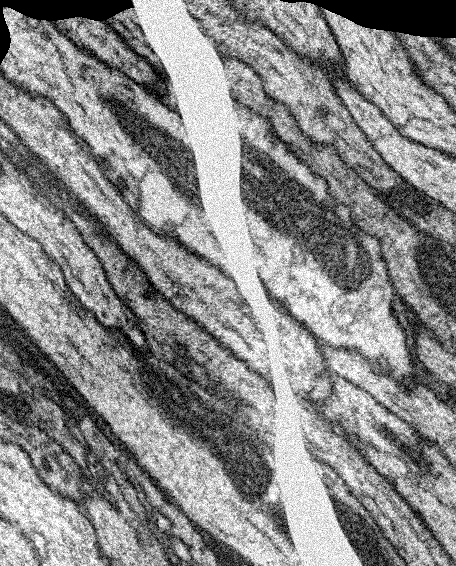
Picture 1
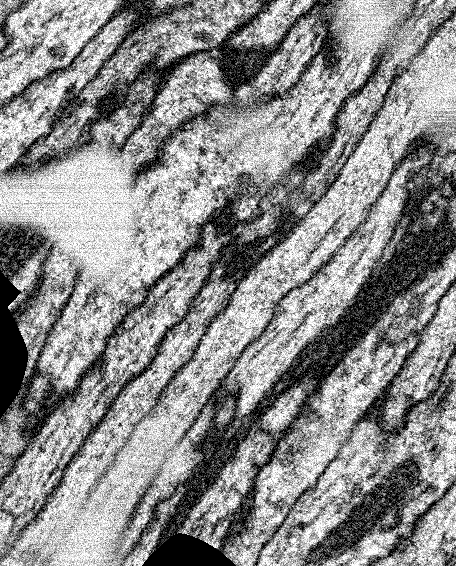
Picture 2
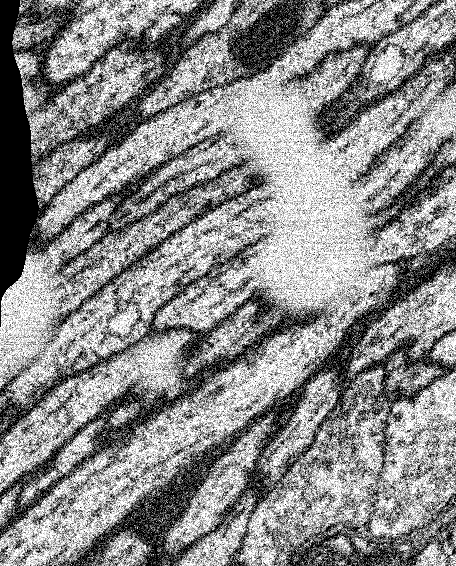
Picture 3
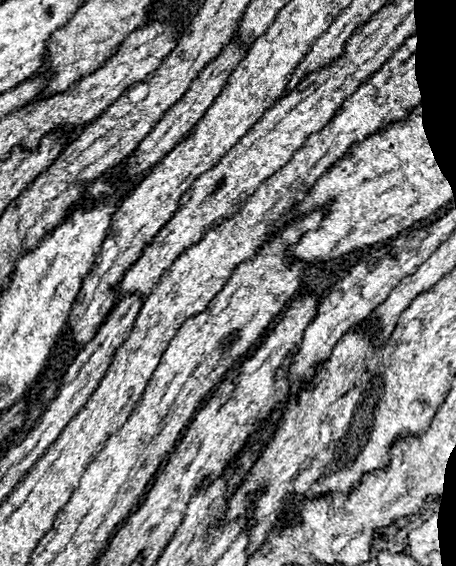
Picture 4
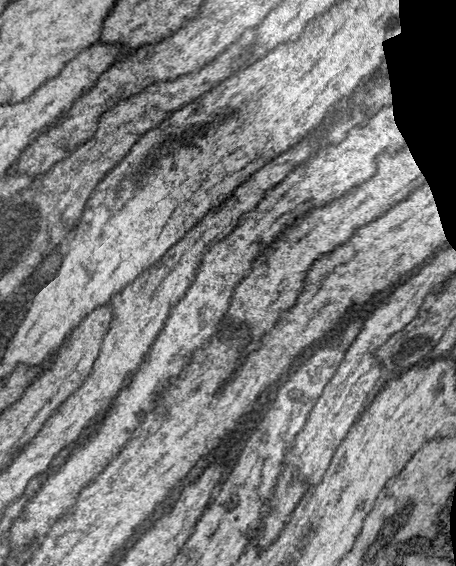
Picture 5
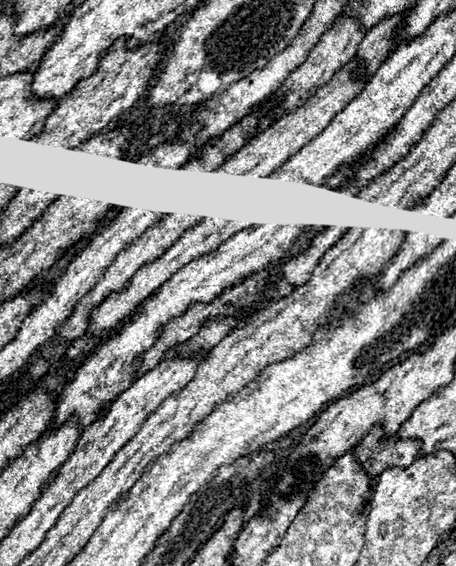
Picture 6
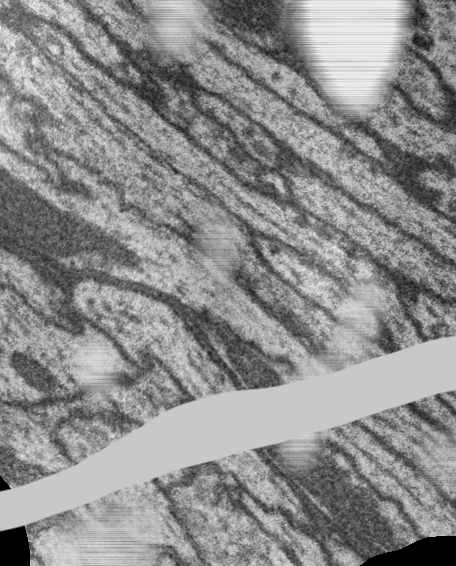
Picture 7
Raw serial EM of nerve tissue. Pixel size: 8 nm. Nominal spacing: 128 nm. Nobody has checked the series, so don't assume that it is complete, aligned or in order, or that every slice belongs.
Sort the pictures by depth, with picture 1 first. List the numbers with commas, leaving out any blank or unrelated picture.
1, 5, 2, 4, 7, 6, 3

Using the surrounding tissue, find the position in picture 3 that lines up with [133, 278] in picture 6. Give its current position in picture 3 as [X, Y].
[145, 219]

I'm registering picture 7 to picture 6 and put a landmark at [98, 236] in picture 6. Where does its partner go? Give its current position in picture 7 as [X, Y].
[390, 150]

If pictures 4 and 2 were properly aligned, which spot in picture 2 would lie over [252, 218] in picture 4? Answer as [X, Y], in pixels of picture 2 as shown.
[307, 246]

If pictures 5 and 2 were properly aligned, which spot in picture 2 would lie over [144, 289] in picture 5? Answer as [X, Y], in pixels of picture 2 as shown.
[215, 266]

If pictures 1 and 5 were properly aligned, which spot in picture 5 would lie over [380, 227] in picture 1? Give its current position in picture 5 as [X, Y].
[91, 169]

